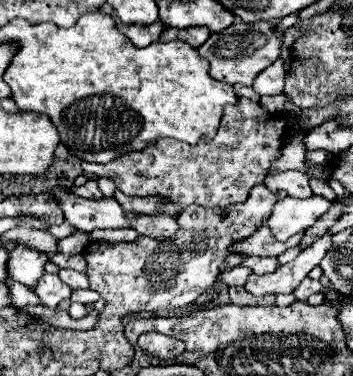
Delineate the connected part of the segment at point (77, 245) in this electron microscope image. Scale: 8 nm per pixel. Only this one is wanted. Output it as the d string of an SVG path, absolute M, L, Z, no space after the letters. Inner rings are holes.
M76 233L76 235L60 239L58 245L56 245L56 253L64 253L66 257L72 257L72 255L82 253L86 243L88 243L88 235L86 233Z

